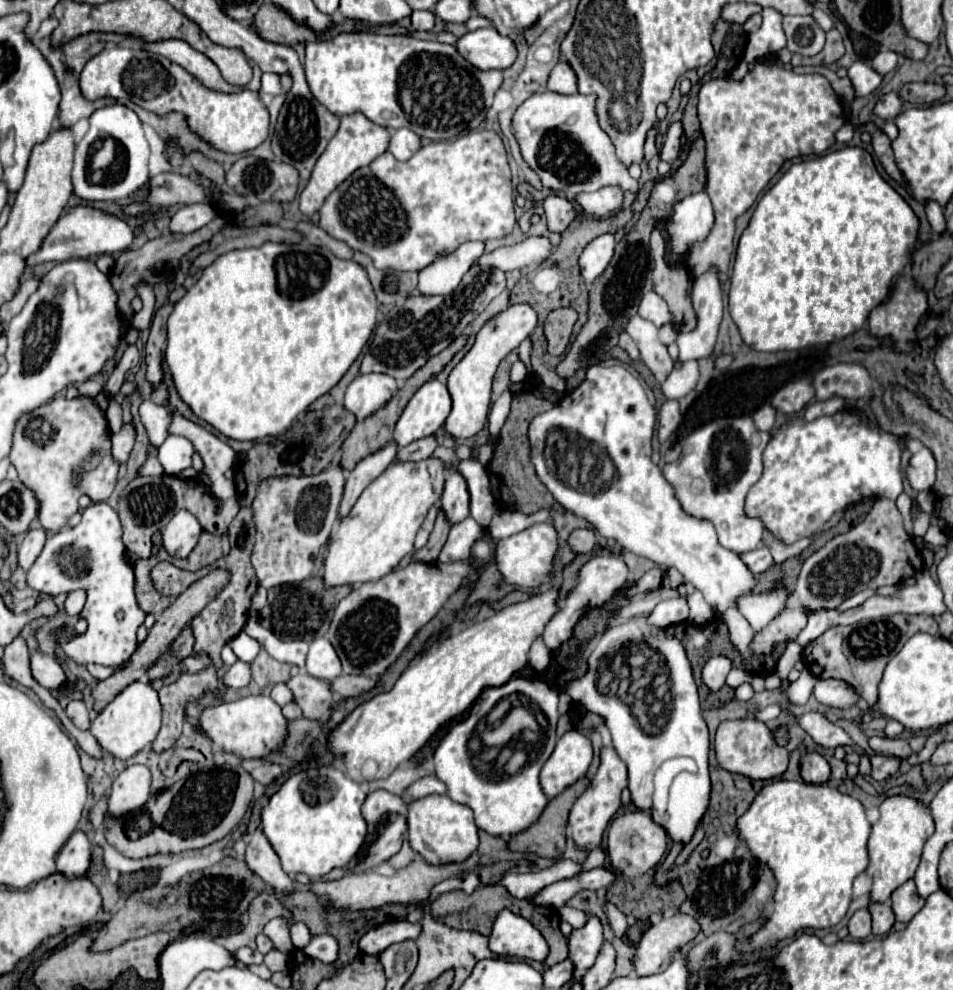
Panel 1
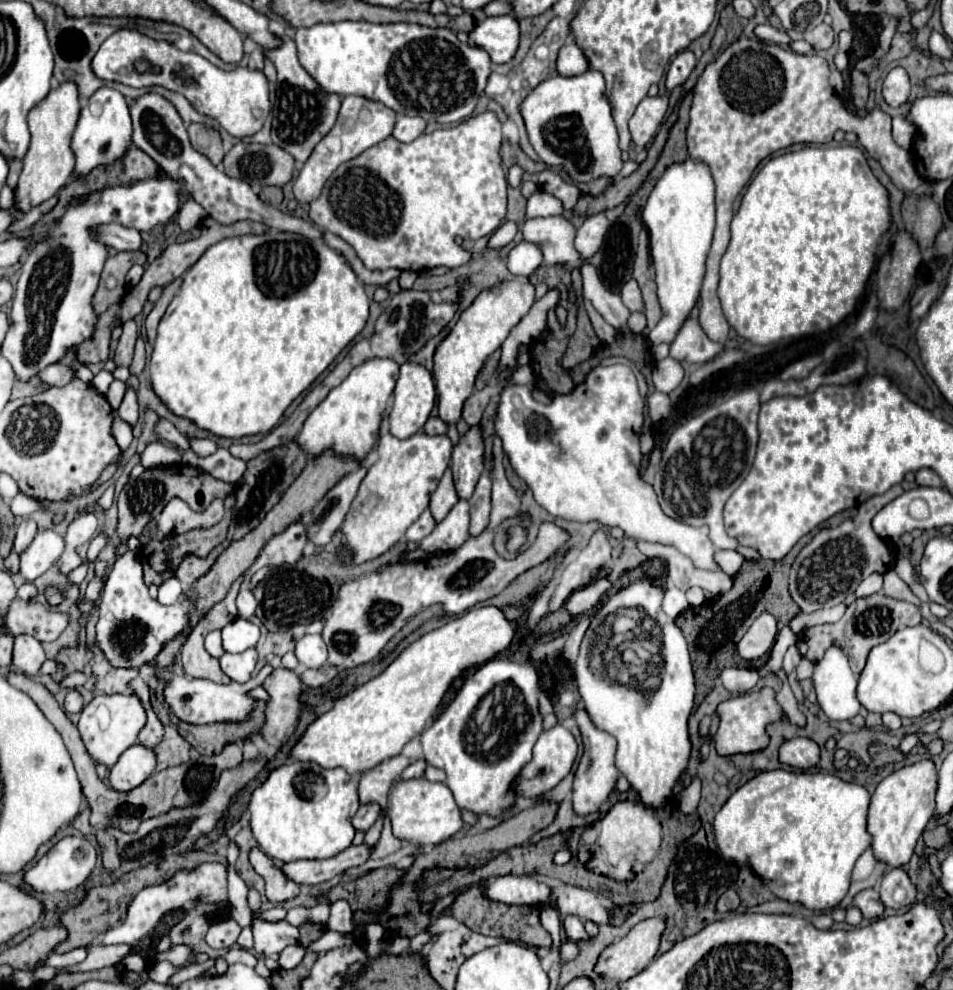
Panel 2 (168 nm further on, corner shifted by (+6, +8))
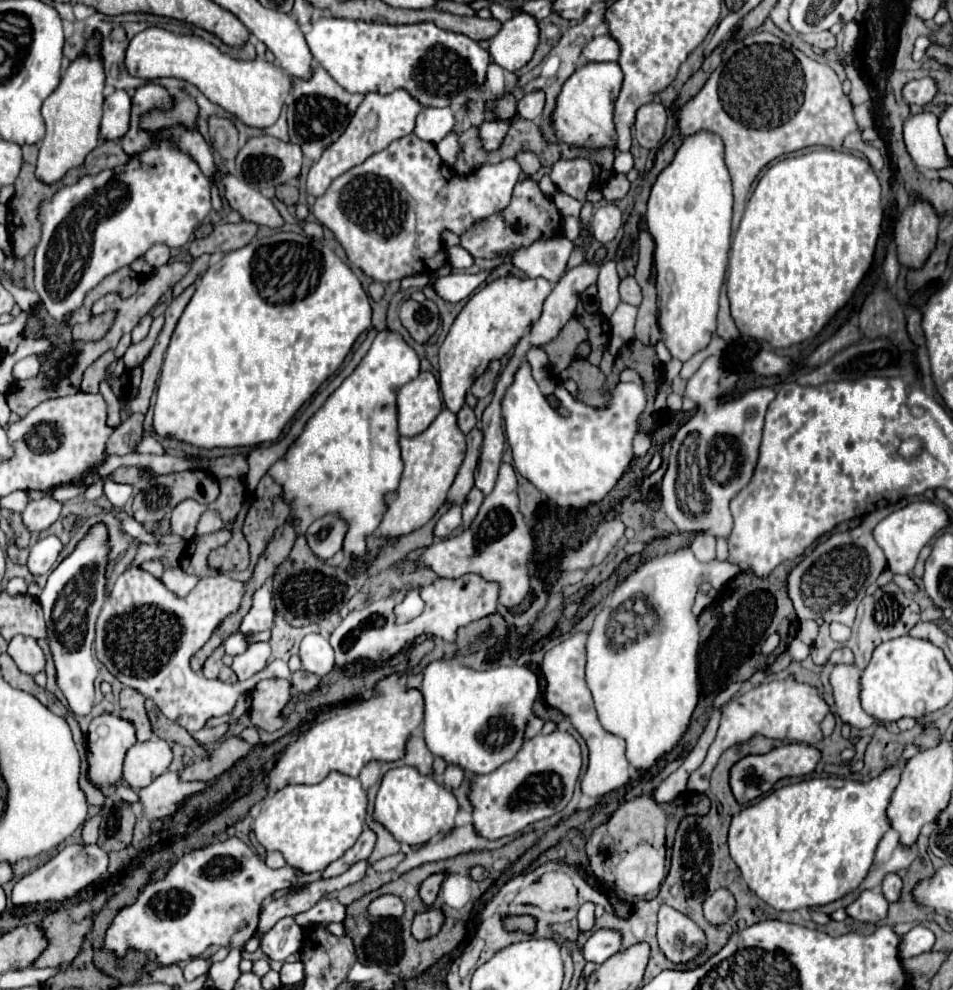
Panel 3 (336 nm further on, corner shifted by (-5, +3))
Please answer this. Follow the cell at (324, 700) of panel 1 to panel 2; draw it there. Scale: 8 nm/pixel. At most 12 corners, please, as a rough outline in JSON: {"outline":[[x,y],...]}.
{"outline":[[275,668],[261,736],[281,746],[297,728],[303,682]]}

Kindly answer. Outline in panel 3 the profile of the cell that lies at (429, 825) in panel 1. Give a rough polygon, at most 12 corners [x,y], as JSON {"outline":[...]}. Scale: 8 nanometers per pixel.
{"outline":[[416,767],[390,769],[374,819],[396,841],[450,831],[458,801]]}

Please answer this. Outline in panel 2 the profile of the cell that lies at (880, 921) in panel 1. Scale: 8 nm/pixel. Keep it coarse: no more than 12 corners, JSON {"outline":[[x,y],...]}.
{"outline":[[873,888],[855,896],[867,920],[883,916],[883,902]]}

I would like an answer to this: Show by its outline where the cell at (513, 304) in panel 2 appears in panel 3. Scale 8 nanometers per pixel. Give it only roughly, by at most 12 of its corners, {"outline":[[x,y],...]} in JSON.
{"outline":[[498,277],[470,295],[440,347],[440,391],[458,413],[554,285]]}

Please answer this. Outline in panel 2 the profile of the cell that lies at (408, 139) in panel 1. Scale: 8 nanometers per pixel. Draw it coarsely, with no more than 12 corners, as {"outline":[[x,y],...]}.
{"outline":[[397,116],[393,138],[407,144],[425,132],[423,118]]}

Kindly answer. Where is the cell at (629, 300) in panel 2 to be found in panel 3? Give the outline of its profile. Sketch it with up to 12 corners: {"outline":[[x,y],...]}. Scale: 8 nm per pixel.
{"outline":[[634,277],[620,279],[620,299],[640,305],[642,293]]}

